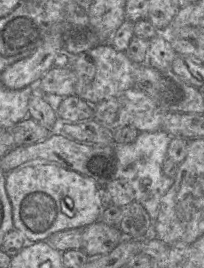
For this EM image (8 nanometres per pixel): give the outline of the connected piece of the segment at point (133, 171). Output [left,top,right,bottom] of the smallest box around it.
[114,129,174,222]

